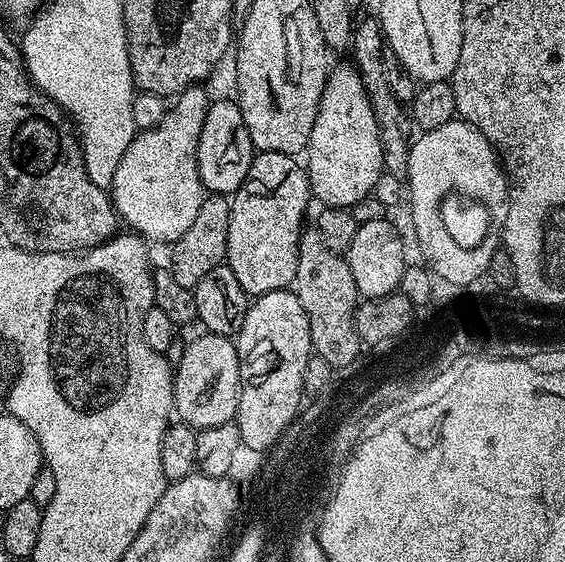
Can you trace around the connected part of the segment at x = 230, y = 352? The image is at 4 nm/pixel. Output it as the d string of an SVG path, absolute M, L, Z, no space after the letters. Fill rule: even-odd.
M220 334L201 335L185 345L172 380L175 417L197 432L233 421L240 399L240 361L235 341Z

